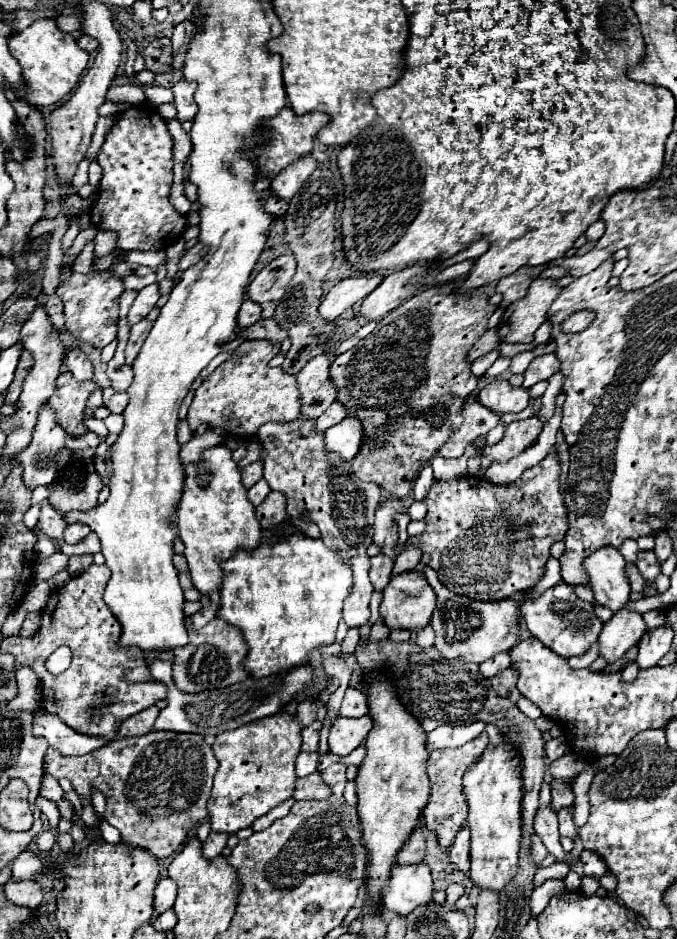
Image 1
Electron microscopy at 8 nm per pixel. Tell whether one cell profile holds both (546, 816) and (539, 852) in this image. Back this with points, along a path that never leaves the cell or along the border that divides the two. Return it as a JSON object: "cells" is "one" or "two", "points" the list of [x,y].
{"cells":"two","points":[[535,833],[540,837],[540,840],[542,840],[544,846],[548,849],[549,853]]}

